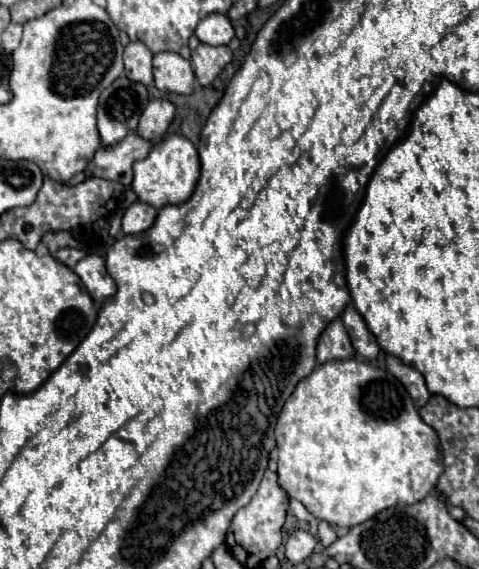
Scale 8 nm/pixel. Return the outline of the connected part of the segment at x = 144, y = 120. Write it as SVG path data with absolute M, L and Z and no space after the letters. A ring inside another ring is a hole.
M153 99L139 117L137 133L145 139L157 141L163 137L175 117L175 105L169 99Z

